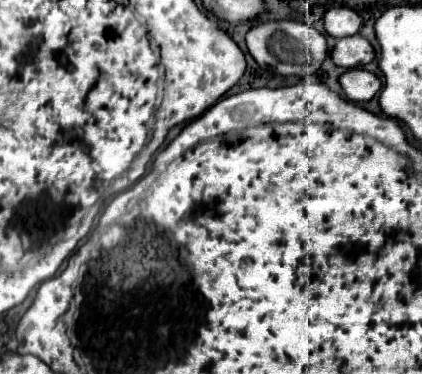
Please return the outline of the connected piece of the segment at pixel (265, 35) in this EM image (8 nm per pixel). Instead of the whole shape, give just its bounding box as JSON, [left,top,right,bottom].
[246,22,328,76]

